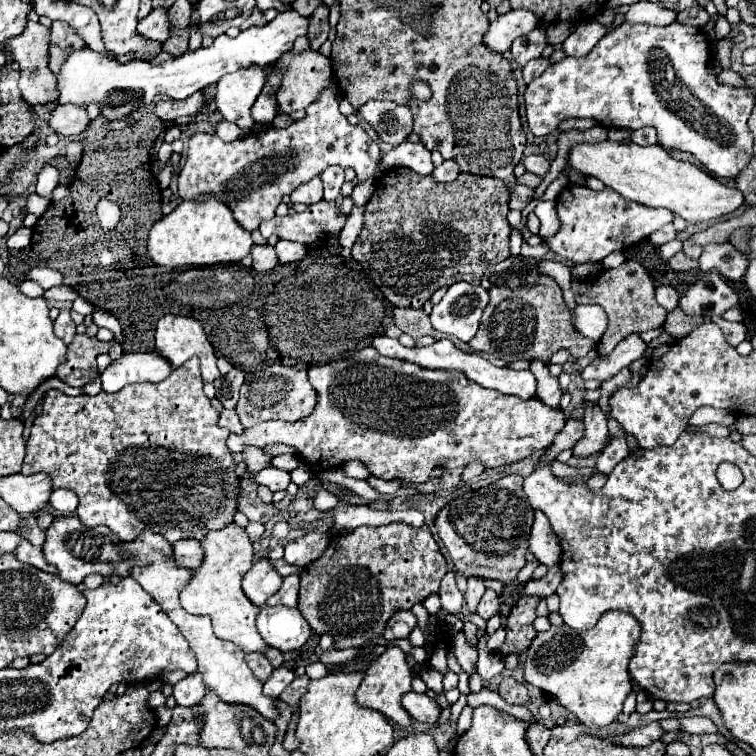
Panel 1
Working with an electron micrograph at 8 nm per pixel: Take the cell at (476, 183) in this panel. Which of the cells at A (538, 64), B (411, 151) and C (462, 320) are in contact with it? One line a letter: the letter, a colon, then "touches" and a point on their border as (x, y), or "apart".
A: apart
B: touches (410, 169)
C: touches (464, 281)

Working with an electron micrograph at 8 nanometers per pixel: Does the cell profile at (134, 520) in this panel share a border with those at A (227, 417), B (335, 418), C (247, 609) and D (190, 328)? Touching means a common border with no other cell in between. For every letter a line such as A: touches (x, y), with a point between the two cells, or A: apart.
A: touches (221, 425)
B: touches (227, 445)
C: touches (215, 529)
D: touches (199, 366)

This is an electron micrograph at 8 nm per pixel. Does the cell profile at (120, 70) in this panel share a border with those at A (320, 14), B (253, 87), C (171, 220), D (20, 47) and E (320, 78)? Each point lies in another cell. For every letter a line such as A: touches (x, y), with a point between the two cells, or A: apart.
A: touches (308, 25)
B: touches (238, 70)
C: apart
D: touches (57, 86)
E: touches (282, 54)

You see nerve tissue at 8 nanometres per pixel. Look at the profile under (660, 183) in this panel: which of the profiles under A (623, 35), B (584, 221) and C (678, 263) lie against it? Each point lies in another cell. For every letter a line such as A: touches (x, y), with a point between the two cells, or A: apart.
A: touches (662, 147)
B: touches (638, 202)
C: apart

